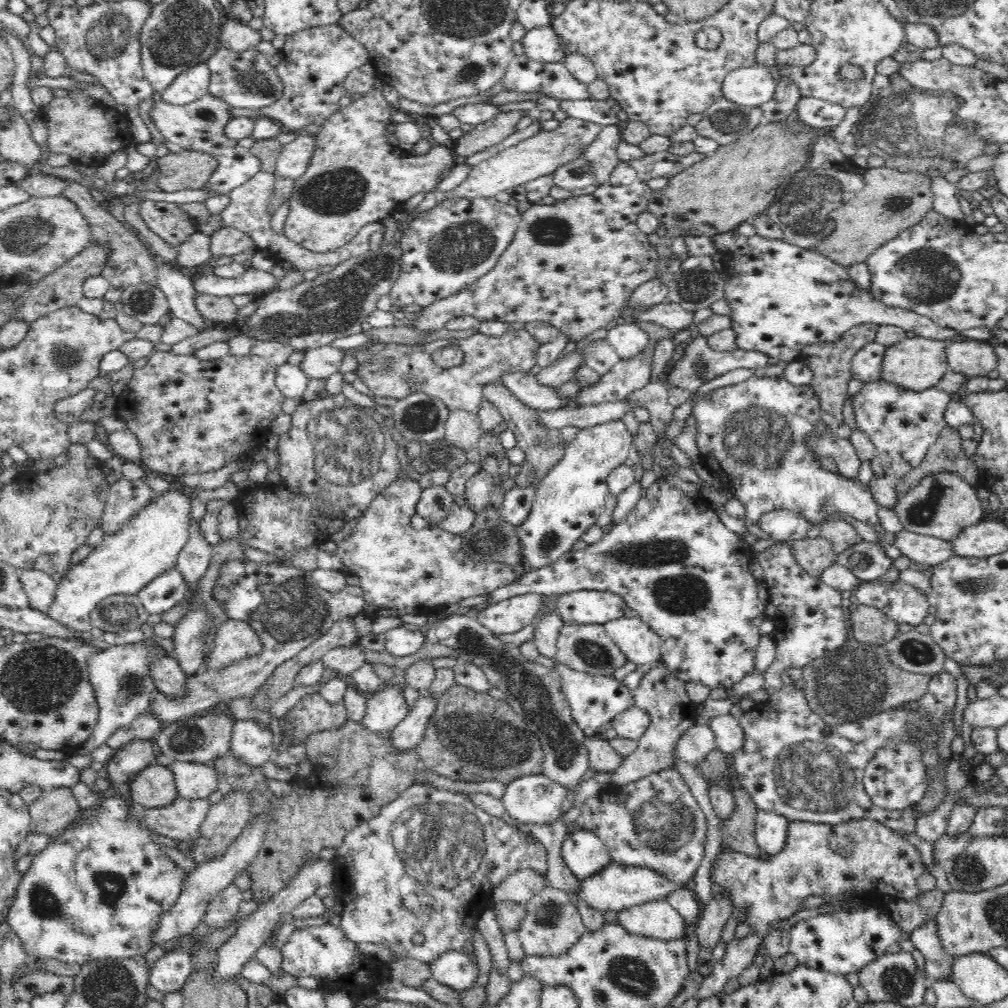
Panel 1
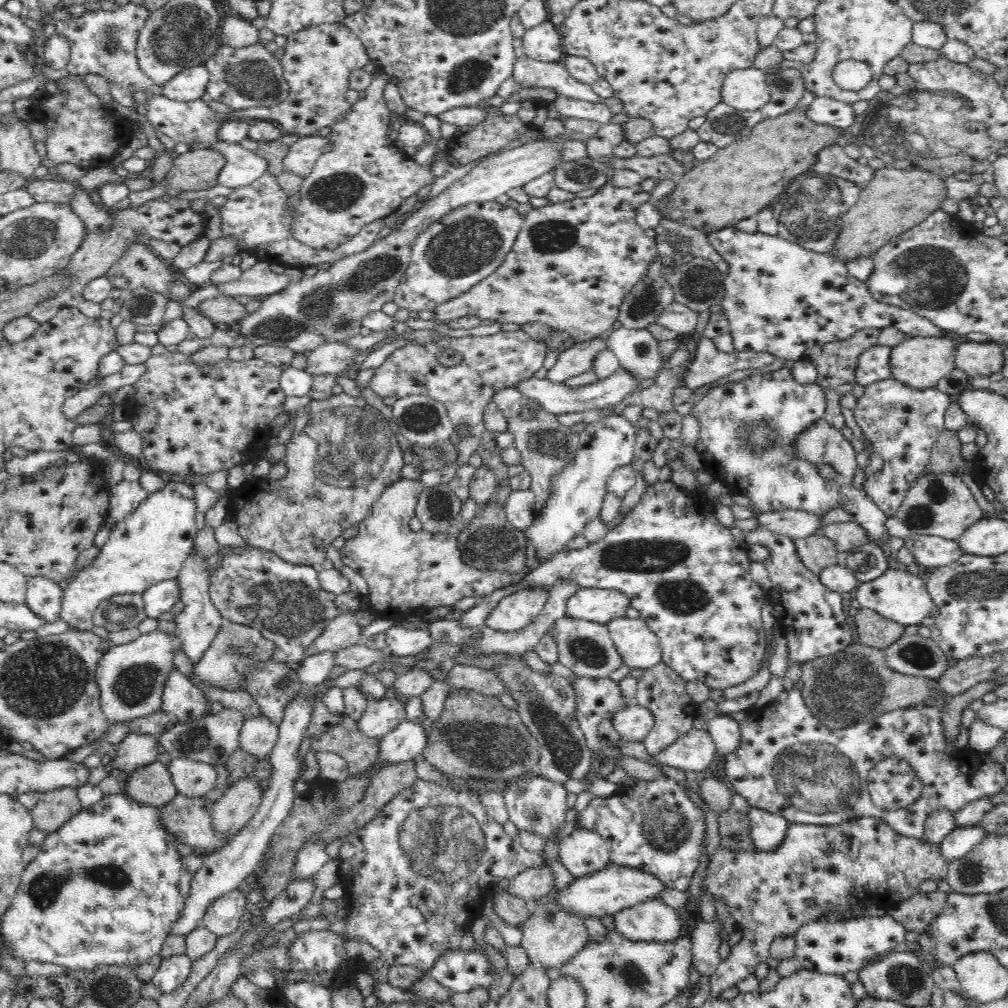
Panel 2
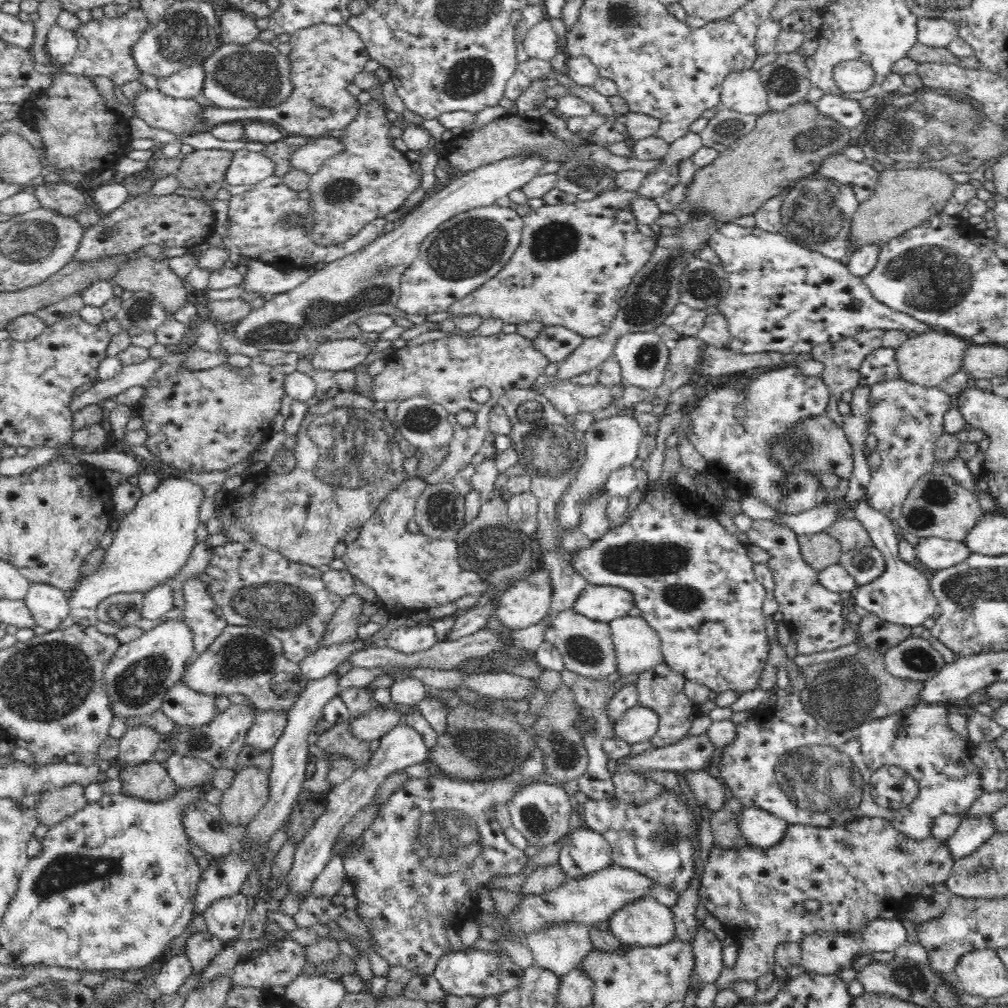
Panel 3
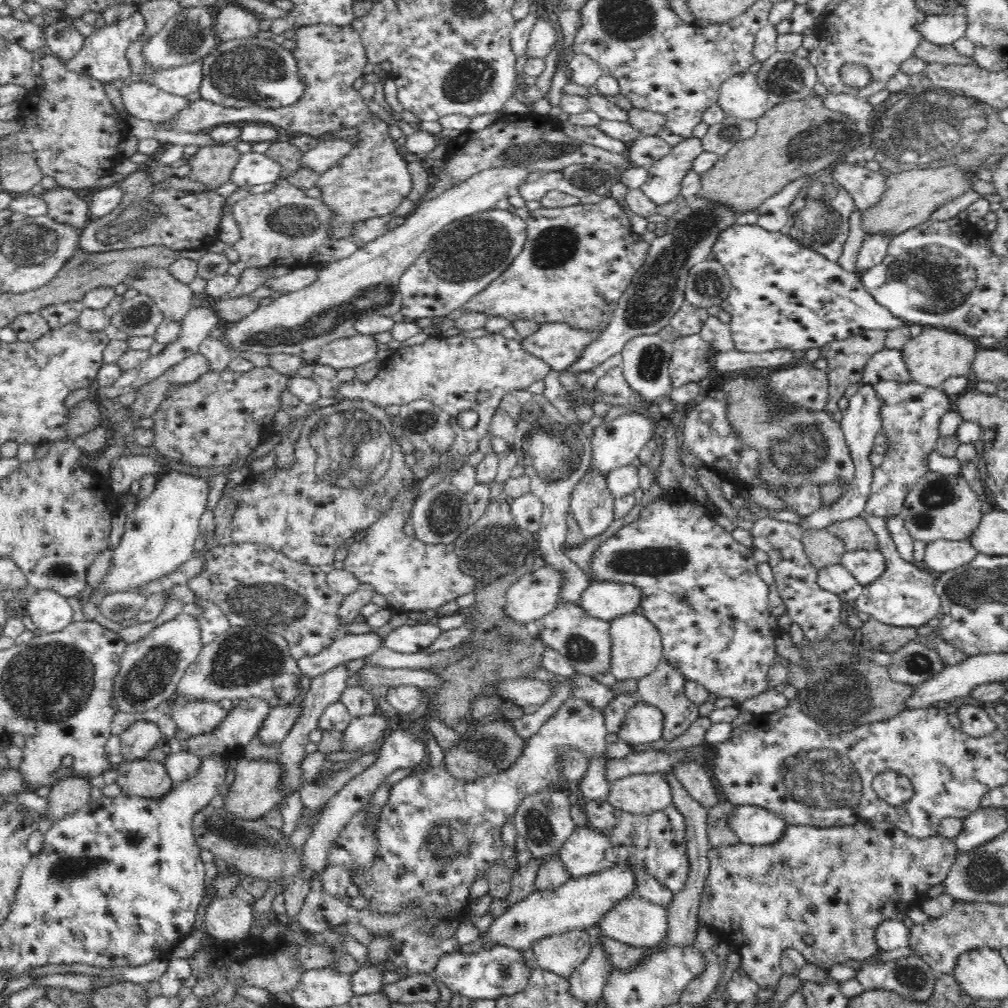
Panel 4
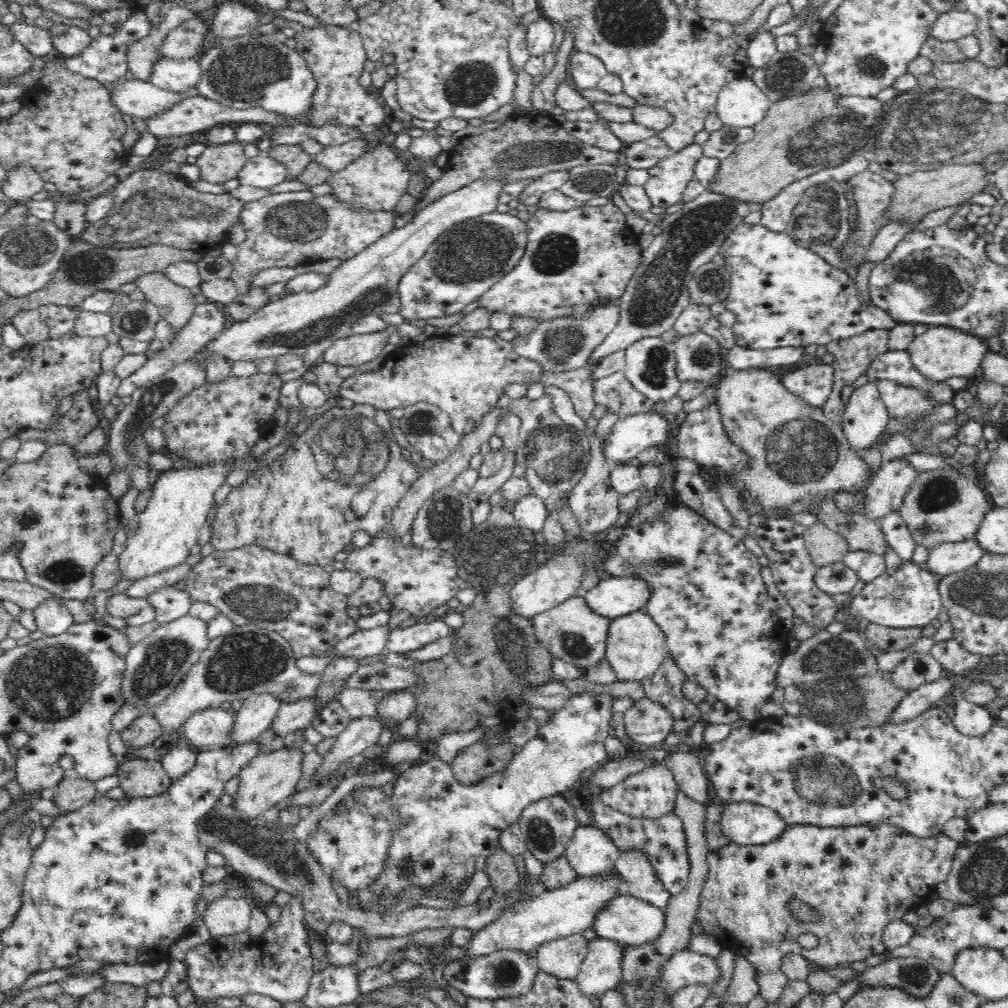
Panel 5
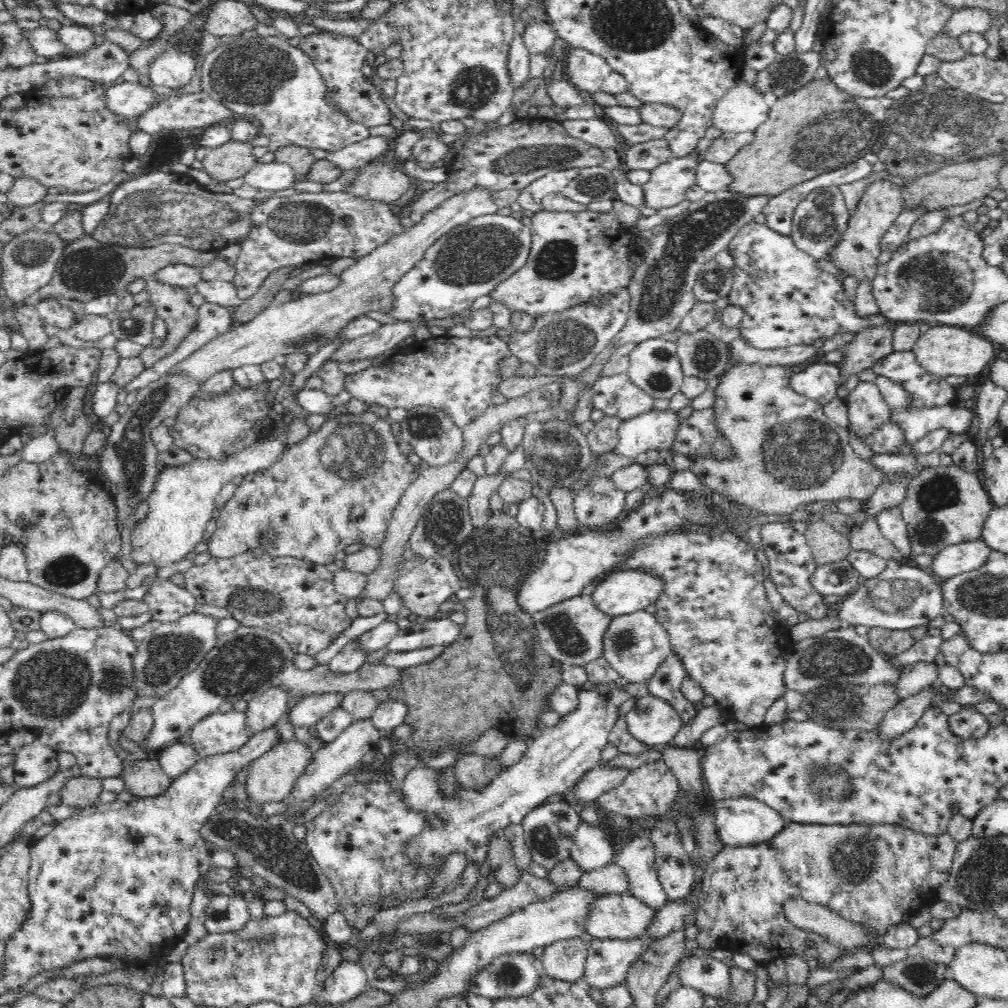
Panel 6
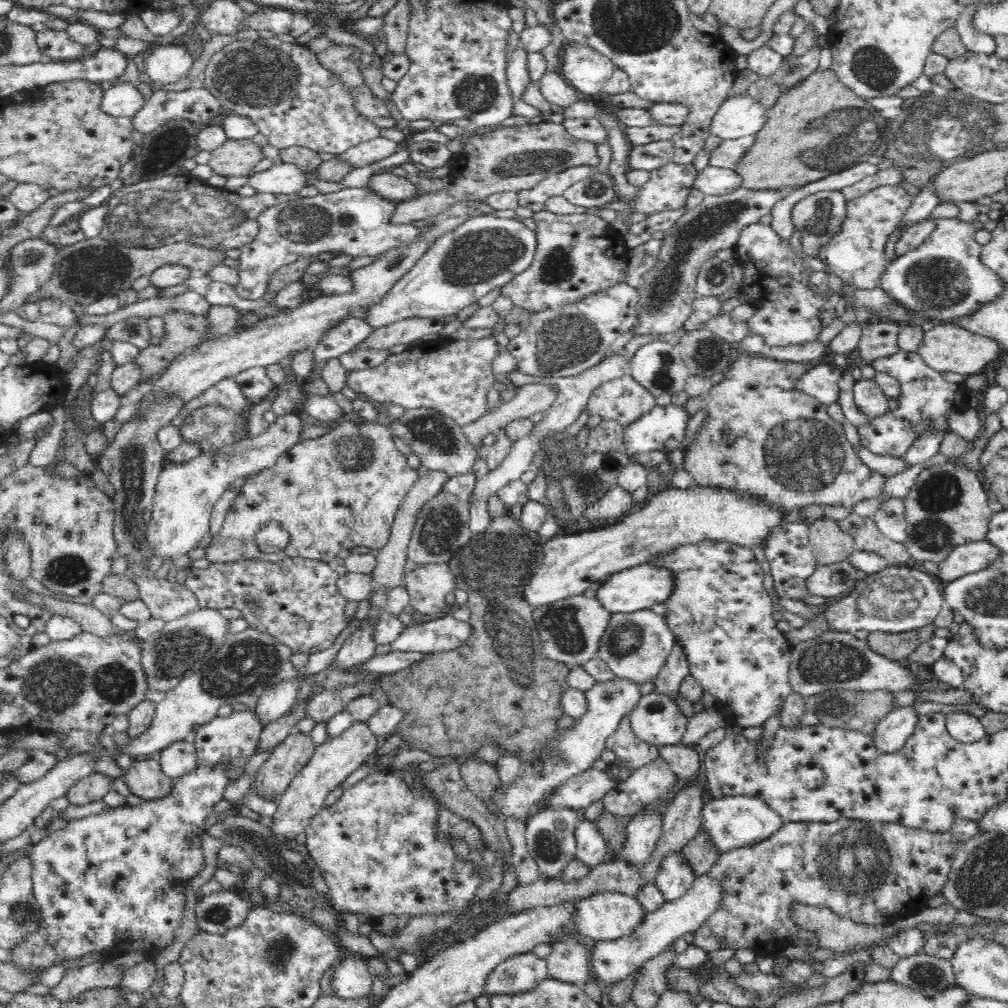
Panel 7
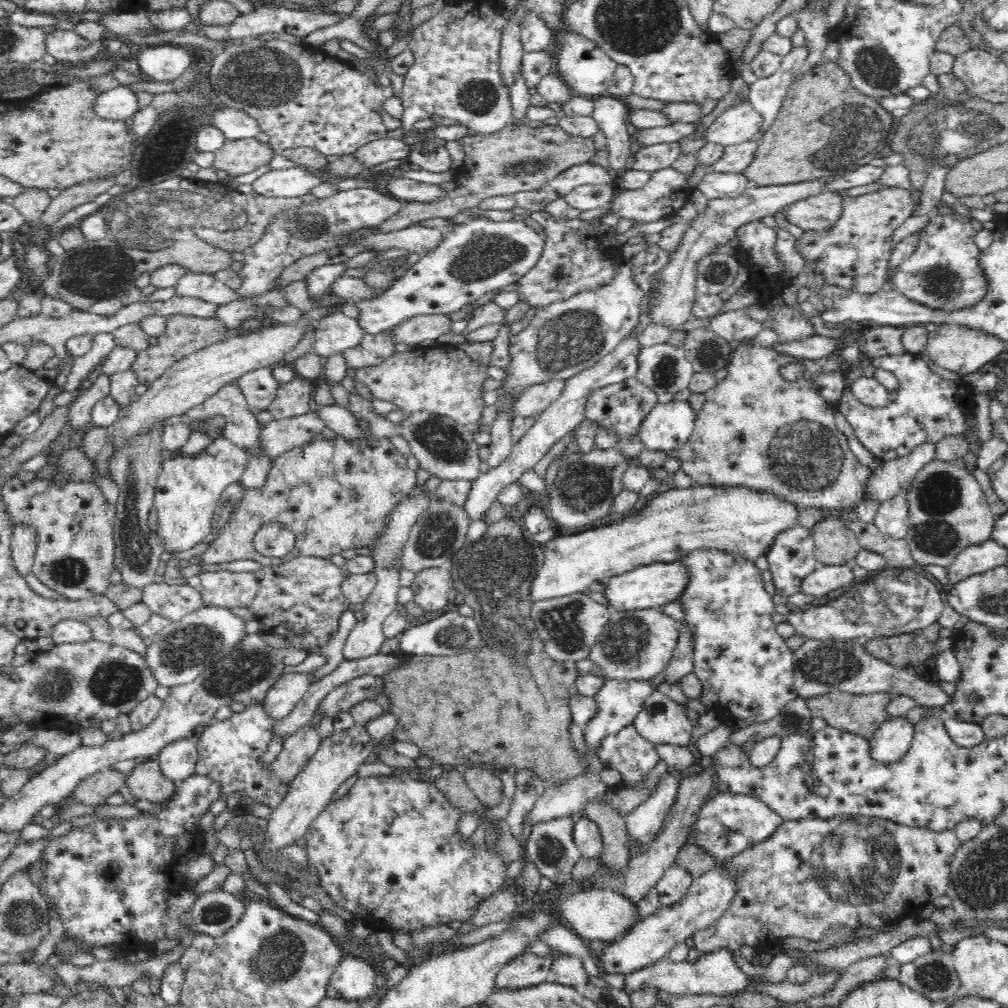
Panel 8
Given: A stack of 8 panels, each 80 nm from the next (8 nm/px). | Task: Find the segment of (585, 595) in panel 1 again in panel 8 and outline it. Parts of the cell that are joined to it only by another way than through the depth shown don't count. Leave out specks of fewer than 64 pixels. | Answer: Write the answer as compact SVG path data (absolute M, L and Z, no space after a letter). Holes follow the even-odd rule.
M681 561L658 562L646 566L636 567L624 574L611 578L605 592L609 608L616 610L648 609L664 606L668 602L674 602L681 598L688 584L687 566Z

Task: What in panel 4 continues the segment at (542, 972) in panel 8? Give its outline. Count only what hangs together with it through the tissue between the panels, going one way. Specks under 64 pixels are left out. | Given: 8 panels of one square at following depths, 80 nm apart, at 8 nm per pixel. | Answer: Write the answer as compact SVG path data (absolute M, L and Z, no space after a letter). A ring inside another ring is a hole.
M496 945L492 949L464 954L456 951L440 957L433 975L442 980L453 993L469 999L497 999L523 991L532 978L531 968L524 959L523 951Z

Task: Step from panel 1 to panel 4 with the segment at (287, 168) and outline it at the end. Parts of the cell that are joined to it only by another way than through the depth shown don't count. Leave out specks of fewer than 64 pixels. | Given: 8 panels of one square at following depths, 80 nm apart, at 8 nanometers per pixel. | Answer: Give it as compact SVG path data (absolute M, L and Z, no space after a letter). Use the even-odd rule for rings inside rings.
M347 138L320 140L316 148L303 154L301 162L314 172L324 174L332 166L337 165L352 150L352 146L352 141Z

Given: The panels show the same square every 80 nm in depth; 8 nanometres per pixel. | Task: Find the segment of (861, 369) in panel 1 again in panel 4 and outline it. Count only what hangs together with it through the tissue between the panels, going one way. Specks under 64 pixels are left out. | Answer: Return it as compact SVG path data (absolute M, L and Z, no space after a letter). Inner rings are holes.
M882 350L872 356L864 372L863 384L875 385L882 380L892 380L900 383L909 383L913 380L904 363L904 355L900 350Z

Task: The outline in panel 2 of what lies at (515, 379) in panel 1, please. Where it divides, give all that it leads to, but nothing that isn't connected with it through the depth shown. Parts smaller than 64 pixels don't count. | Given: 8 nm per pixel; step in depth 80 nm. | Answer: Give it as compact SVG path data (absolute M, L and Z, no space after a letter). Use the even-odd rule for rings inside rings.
M618 367L611 375L608 375L602 380L598 379L597 382L592 384L580 386L580 388L570 388L564 383L550 382L548 379L537 378L532 375L526 380L519 380L513 387L524 398L531 400L541 406L546 412L550 414L559 415L569 412L580 412L593 408L610 407L614 404L618 404L621 400L624 400L630 392L634 392L640 384L642 379L632 371L632 369L626 369L626 367Z

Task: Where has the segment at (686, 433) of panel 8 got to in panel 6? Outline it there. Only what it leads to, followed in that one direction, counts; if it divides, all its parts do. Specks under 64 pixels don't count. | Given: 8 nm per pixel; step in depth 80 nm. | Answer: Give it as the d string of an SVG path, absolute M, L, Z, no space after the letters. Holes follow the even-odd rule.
M670 408L652 409L624 421L619 428L619 441L615 452L620 456L635 459L649 450L673 451L676 433L681 420Z

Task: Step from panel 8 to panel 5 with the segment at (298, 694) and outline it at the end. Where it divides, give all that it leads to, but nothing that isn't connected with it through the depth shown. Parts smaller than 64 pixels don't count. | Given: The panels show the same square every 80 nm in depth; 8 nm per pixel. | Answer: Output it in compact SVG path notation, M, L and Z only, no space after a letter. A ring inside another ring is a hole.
M269 693L246 698L236 714L234 726L236 745L259 739L266 730L272 728L282 704L284 703L280 699Z

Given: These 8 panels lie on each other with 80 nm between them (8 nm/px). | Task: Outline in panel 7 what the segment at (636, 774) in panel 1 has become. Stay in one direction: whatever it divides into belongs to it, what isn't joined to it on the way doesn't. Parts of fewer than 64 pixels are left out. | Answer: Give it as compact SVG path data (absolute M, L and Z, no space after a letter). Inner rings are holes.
M683 645L673 646L665 665L655 678L656 691L672 698L679 694L682 681L690 675L689 662Z

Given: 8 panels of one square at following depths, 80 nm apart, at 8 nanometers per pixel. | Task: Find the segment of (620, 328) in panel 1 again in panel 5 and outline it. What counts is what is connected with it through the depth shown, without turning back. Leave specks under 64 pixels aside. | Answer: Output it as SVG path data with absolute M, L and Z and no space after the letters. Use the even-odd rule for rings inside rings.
M648 337L638 340L626 349L626 367L624 369L626 378L634 385L634 388L645 394L650 400L670 400L680 390L682 382L679 381L676 366L678 358L674 342L667 342L660 337Z

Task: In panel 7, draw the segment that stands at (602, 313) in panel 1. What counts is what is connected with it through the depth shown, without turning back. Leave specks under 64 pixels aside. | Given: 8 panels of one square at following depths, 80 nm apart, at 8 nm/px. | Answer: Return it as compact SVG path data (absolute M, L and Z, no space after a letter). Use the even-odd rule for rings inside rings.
M542 210L535 213L537 250L532 266L518 274L512 282L502 288L502 295L512 299L530 313L556 309L583 300L593 293L611 289L626 279L626 256L624 246L627 240L597 215L568 214L559 216ZM600 238L600 240L590 240Z

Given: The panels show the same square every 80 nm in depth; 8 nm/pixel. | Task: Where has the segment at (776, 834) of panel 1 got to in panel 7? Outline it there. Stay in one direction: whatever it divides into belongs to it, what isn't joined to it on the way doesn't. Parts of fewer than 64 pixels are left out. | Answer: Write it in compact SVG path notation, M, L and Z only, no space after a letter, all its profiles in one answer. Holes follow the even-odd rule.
M714 797L704 803L701 810L701 827L718 853L744 848L771 838L785 823L782 817L763 800L752 797Z

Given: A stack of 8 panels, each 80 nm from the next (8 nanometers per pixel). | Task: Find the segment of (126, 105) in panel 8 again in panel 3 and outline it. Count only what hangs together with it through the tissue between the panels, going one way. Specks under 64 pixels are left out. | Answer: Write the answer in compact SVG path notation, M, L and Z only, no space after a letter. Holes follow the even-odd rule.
M159 89L138 91L131 105L138 117L152 128L167 130L175 138L210 133L212 126L204 121L205 106L194 99L164 96Z

